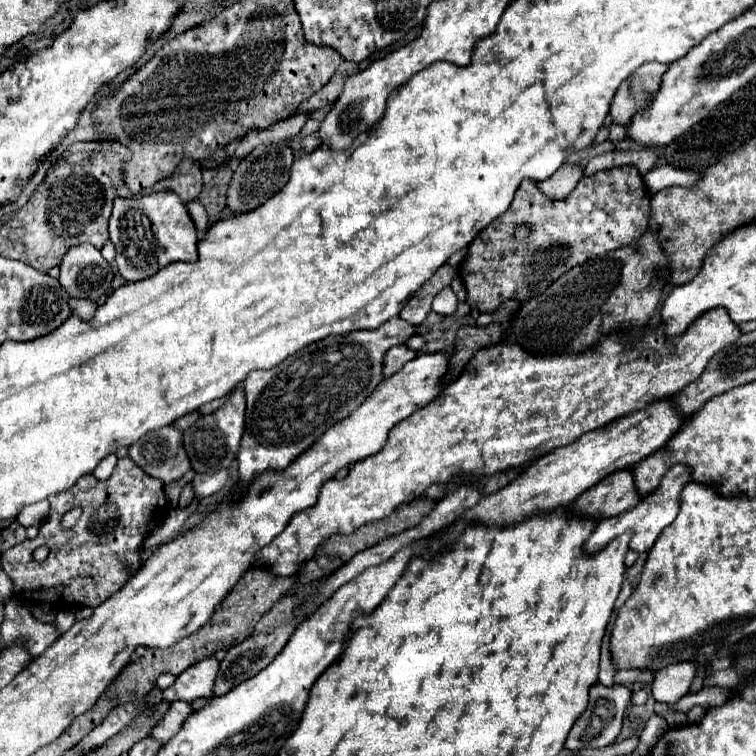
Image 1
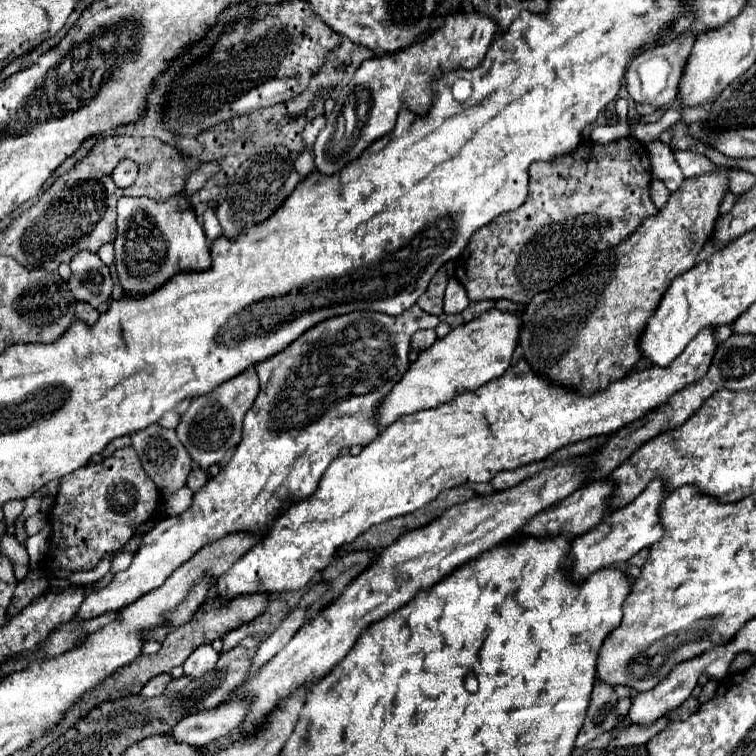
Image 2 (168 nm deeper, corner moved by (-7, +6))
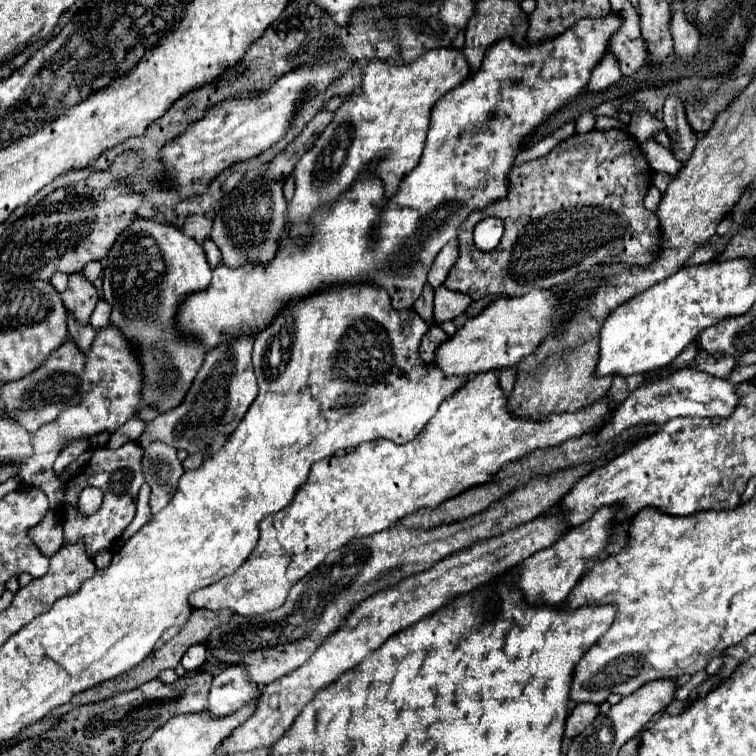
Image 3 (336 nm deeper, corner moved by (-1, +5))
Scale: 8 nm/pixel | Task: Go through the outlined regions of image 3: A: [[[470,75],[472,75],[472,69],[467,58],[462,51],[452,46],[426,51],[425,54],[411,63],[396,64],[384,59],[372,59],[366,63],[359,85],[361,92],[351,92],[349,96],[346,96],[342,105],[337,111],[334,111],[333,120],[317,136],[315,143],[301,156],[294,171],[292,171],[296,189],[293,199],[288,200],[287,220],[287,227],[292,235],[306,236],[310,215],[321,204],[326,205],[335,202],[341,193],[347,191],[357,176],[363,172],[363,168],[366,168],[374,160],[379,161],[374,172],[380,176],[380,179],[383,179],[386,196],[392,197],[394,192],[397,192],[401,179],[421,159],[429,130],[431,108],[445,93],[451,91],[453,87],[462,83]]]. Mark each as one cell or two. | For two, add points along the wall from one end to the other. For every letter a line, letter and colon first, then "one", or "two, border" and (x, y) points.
A: one

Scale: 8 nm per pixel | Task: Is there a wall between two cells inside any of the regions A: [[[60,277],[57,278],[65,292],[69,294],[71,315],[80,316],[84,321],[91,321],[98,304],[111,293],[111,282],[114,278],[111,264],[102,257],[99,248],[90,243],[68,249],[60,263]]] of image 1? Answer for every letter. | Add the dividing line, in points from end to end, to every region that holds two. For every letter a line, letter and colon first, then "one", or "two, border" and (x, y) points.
A: two, border (69, 297), (89, 298), (97, 304)

